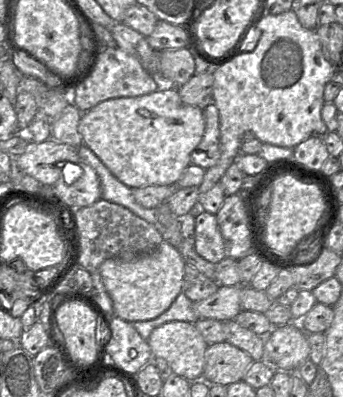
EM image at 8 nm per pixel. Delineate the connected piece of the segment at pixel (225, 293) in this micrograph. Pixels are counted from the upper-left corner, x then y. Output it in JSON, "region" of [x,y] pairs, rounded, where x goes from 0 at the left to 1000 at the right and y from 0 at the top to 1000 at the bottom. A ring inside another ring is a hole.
{"region":[[[694,715],[694,718],[638,718],[636,728],[627,738],[577,761],[566,761],[569,786],[574,791],[574,801],[606,801],[606,804],[627,804],[638,809],[665,809],[665,806],[685,806],[691,791],[706,781],[703,773],[703,725],[706,718],[726,718],[726,715]]]}

